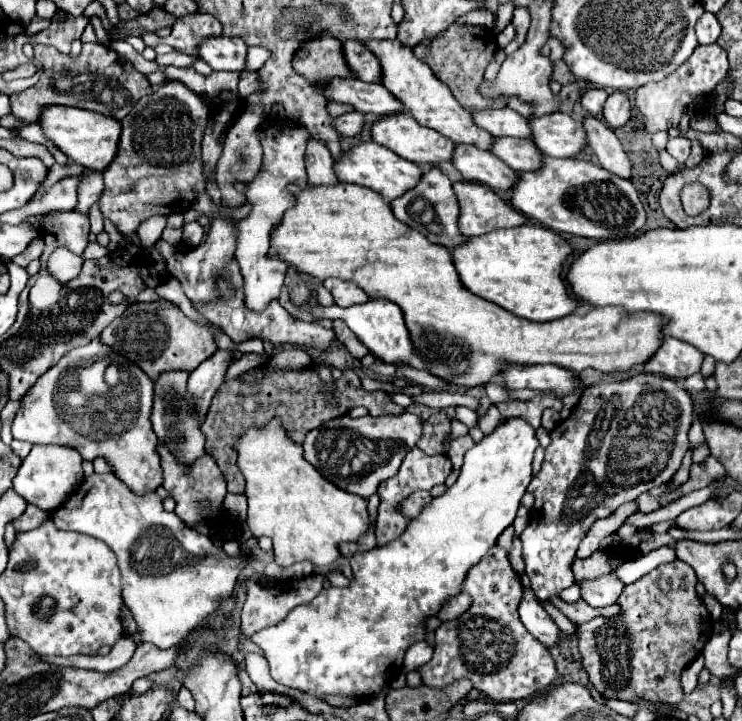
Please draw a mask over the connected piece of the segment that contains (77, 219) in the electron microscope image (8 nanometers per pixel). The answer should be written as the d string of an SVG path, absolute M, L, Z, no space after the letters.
M74 209L53 212L53 216L45 222L39 234L45 240L45 250L39 258L41 268L38 272L43 275L47 270L47 259L55 248L63 246L73 253L82 252L83 244L85 250L89 236L89 216Z

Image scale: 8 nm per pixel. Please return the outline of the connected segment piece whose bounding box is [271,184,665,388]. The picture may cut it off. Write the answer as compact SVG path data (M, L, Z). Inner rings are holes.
M357 184L313 186L297 190L295 194L297 204L285 214L283 222L271 234L271 254L289 262L299 272L319 280L353 278L353 282L357 282L369 294L369 298L385 298L395 302L403 310L405 326L417 354L425 356L427 370L449 384L465 388L483 386L491 382L491 378L497 376L507 364L557 364L575 372L585 368L601 372L627 372L635 364L645 364L655 350L659 350L661 338L665 338L661 318L657 318L657 314L625 314L621 306L591 308L585 314L569 314L561 320L543 324L517 318L501 306L485 302L485 298L477 298L473 292L465 290L457 278L451 252L441 244L429 242L421 232L397 220L381 194Z

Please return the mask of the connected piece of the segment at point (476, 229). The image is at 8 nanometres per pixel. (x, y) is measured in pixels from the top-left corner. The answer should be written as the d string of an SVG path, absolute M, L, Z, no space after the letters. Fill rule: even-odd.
M457 182L453 190L461 204L459 230L465 236L481 236L499 228L523 226L527 218L513 210L501 196L475 182Z

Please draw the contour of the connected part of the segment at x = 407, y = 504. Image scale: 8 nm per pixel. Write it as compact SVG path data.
M413 492L407 500L403 500L403 502L399 504L399 510L401 510L407 518L415 518L415 516L419 516L421 508L423 508L427 502L431 502L431 494L429 494L429 492Z

